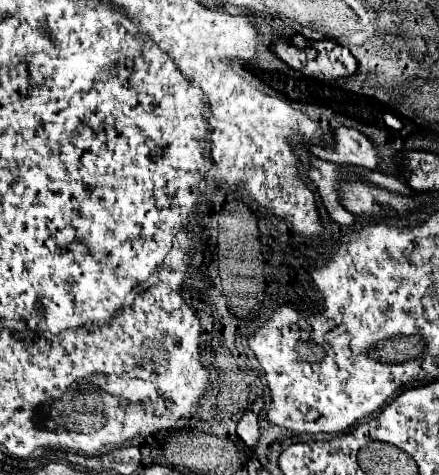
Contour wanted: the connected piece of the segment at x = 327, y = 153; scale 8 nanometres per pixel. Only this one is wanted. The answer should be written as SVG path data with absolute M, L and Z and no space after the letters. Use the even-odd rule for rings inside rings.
M340 126L336 128L334 136L336 136L334 148L310 146L310 152L322 160L342 166L362 166L368 170L376 170L380 166L378 146L358 130Z

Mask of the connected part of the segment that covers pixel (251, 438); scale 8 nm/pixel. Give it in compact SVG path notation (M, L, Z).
M248 410L242 420L238 422L238 436L250 446L254 448L258 438L260 438L260 426L258 426L258 414L254 410Z

